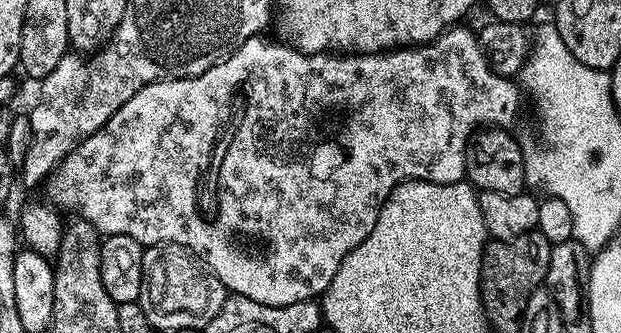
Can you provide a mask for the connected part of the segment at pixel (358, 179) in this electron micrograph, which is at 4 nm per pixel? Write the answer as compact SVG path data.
M454 26L447 29L440 36L436 36L431 44L406 46L404 48L395 48L388 52L366 52L364 54L301 52L298 48L293 47L292 44L282 42L277 38L265 40L266 37L264 35L252 36L247 42L243 42L243 46L239 50L235 50L226 60L211 66L203 74L188 76L182 80L160 80L154 84L143 86L143 90L139 90L139 94L135 94L135 98L131 98L131 102L126 102L125 105L119 106L119 110L115 110L115 114L111 114L111 118L102 128L95 130L95 134L88 136L81 144L76 144L73 147L73 151L67 154L67 158L63 158L61 165L55 169L47 181L47 187L49 187L47 199L50 204L58 209L74 208L77 211L74 213L80 214L87 222L91 222L91 226L98 234L135 238L135 242L139 242L143 246L152 246L154 244L178 244L183 246L187 251L193 253L198 260L202 261L209 271L216 274L219 282L226 290L238 296L246 296L255 302L266 304L267 306L291 306L295 302L317 300L325 293L327 286L331 286L331 278L335 278L335 270L339 270L339 266L343 266L343 258L347 258L347 254L351 254L351 250L355 250L355 246L359 246L359 242L363 242L363 238L367 238L367 234L371 234L371 230L381 213L381 207L384 206L387 198L395 189L407 180L426 180L436 184L462 183L466 179L465 151L469 141L473 138L473 133L486 126L509 126L509 123L520 114L523 92L519 87L518 81L499 75L489 64L489 59L483 54L478 33L474 29L472 32L469 28L461 27L465 26Z

